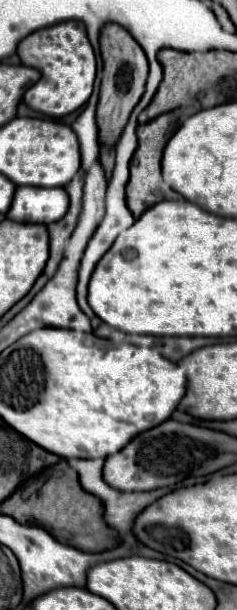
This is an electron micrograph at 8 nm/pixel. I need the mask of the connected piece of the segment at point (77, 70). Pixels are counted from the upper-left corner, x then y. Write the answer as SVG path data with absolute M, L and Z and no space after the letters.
M65 21L39 29L19 43L17 53L27 67L35 67L41 71L41 79L31 85L23 97L33 111L49 117L65 117L83 107L91 97L97 63L93 47L85 33L85 25L81 21Z

